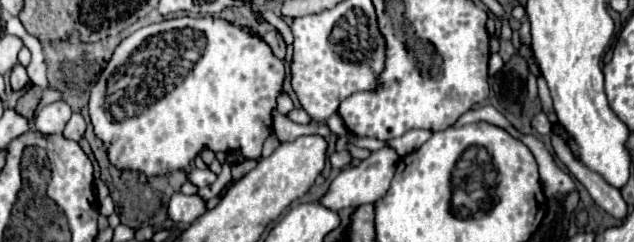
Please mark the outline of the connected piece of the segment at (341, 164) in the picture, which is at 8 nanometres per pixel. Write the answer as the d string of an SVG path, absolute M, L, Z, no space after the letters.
M336 151L330 155L330 163L334 169L344 169L352 163L352 155L350 155L350 151Z

